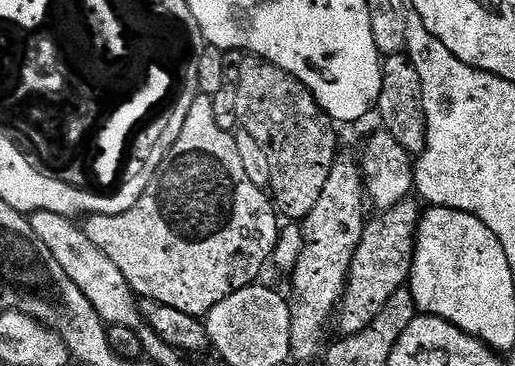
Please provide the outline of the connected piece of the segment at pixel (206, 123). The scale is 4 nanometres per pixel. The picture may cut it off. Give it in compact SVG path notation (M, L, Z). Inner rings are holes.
M200 92L192 103L173 147L153 181L137 194L135 205L122 214L96 213L84 221L88 239L120 267L120 275L128 279L139 298L176 307L176 311L199 319L205 318L216 303L224 303L228 295L252 284L266 261L268 265L273 258L280 232L280 217L273 200L267 190L256 187L248 179L235 134L218 122L214 101L206 93Z

